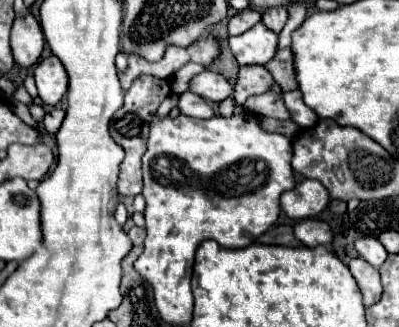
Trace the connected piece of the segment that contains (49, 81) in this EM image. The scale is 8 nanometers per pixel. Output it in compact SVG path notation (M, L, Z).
M47 57L35 67L35 83L45 105L57 105L67 93L67 73L57 57Z

